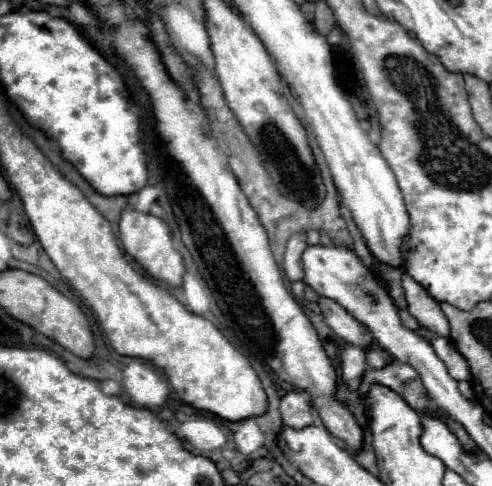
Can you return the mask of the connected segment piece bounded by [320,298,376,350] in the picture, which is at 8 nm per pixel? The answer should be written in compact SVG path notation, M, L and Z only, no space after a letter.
M320 298L320 308L322 308L326 324L336 332L340 340L360 346L362 350L376 348L376 342L370 336L370 332L356 318L352 318L340 304L328 298Z

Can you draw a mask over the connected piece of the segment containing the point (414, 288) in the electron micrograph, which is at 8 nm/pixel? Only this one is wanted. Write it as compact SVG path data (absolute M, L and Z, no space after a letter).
M402 272L402 288L406 294L408 312L420 322L420 326L426 326L448 338L448 320L444 320L440 304L434 298L430 298L426 290L420 284L416 284L406 272Z

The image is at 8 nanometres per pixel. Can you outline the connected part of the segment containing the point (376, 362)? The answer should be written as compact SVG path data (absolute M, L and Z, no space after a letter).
M380 348L368 350L366 352L366 358L368 358L368 366L372 366L372 368L382 368L388 362L388 358L384 356L384 352Z

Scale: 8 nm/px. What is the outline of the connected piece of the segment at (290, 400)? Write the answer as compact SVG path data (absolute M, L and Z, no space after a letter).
M292 390L280 400L280 414L282 422L292 428L304 428L312 424L310 416L310 396L306 392Z

